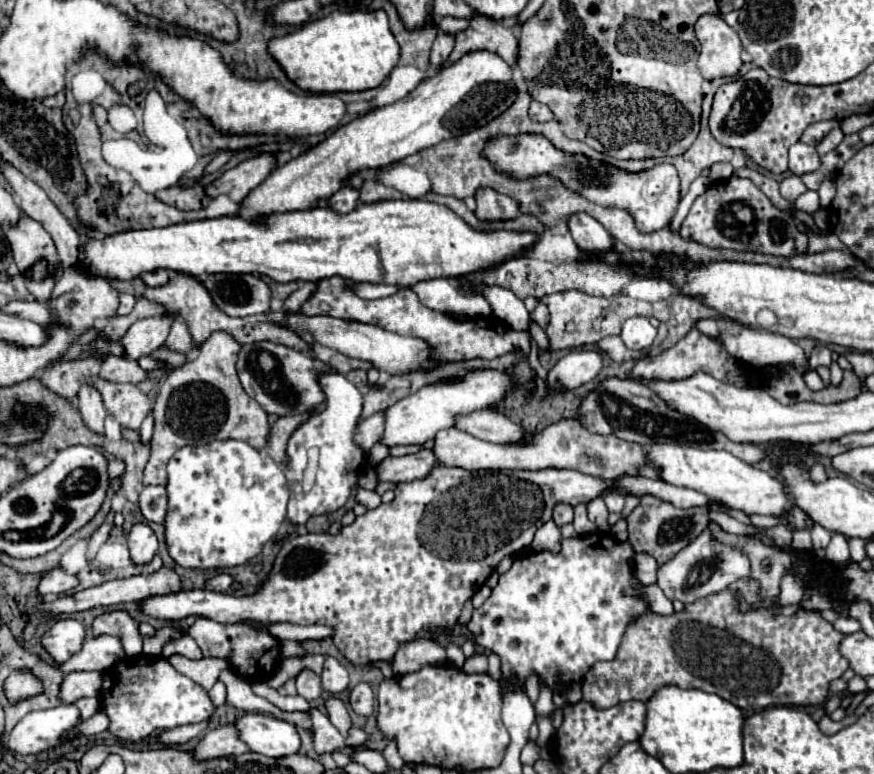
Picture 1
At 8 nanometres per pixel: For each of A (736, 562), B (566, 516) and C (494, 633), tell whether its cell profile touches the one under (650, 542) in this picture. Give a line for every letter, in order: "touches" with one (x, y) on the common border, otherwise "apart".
A: touches (683, 548)
B: apart
C: touches (632, 546)

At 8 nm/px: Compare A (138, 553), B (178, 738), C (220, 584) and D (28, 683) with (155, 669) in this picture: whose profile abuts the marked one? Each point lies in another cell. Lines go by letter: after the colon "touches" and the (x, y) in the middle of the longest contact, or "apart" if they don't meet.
A: apart
B: touches (184, 724)
C: apart
D: apart

